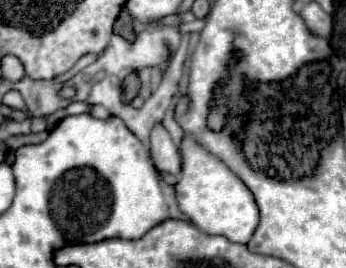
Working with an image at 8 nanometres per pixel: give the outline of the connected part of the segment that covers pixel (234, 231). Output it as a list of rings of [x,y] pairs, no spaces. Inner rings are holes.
[[[184,138],[180,154],[182,172],[178,182],[174,184],[180,212],[186,214],[188,220],[206,234],[222,234],[232,242],[248,244],[258,226],[258,208],[246,184],[238,176],[228,172],[222,160],[216,160],[216,156],[200,148],[200,144],[196,144],[192,138]]]

